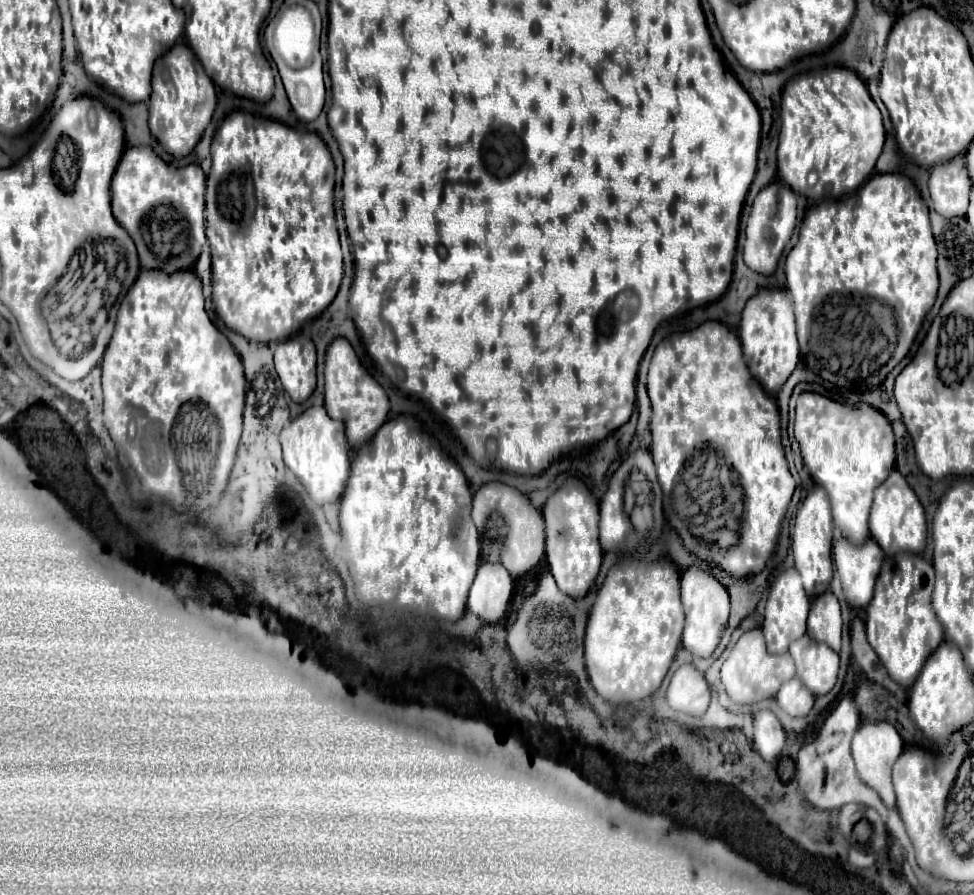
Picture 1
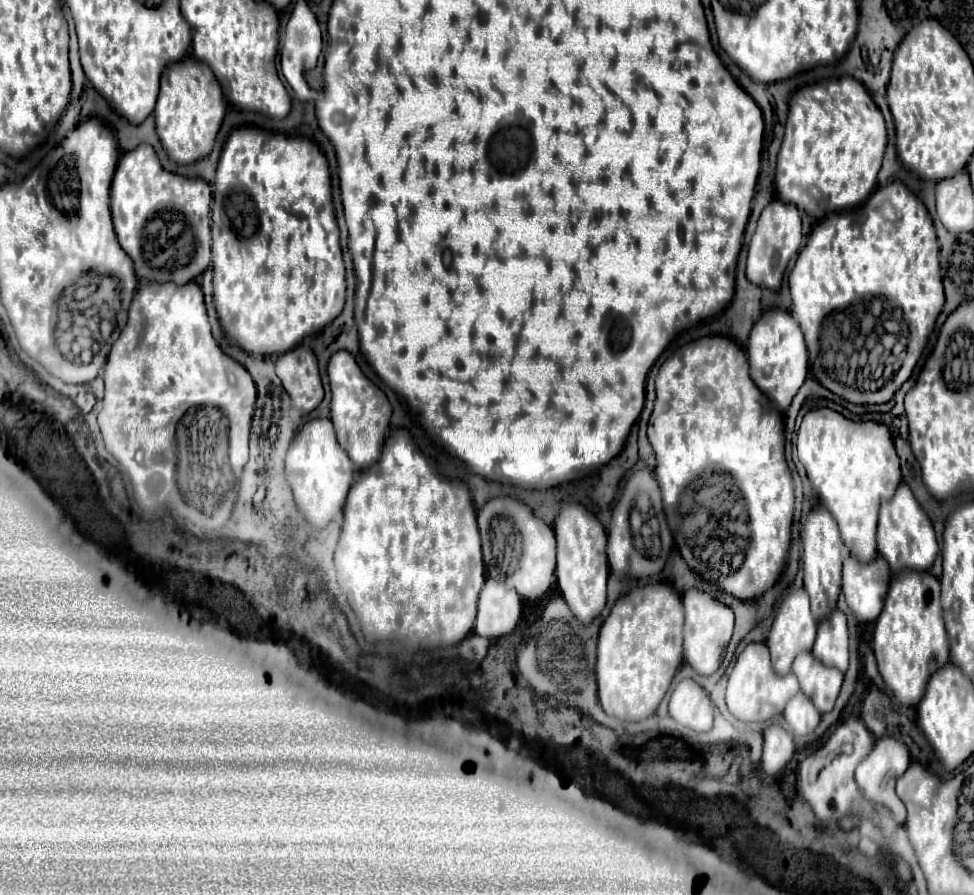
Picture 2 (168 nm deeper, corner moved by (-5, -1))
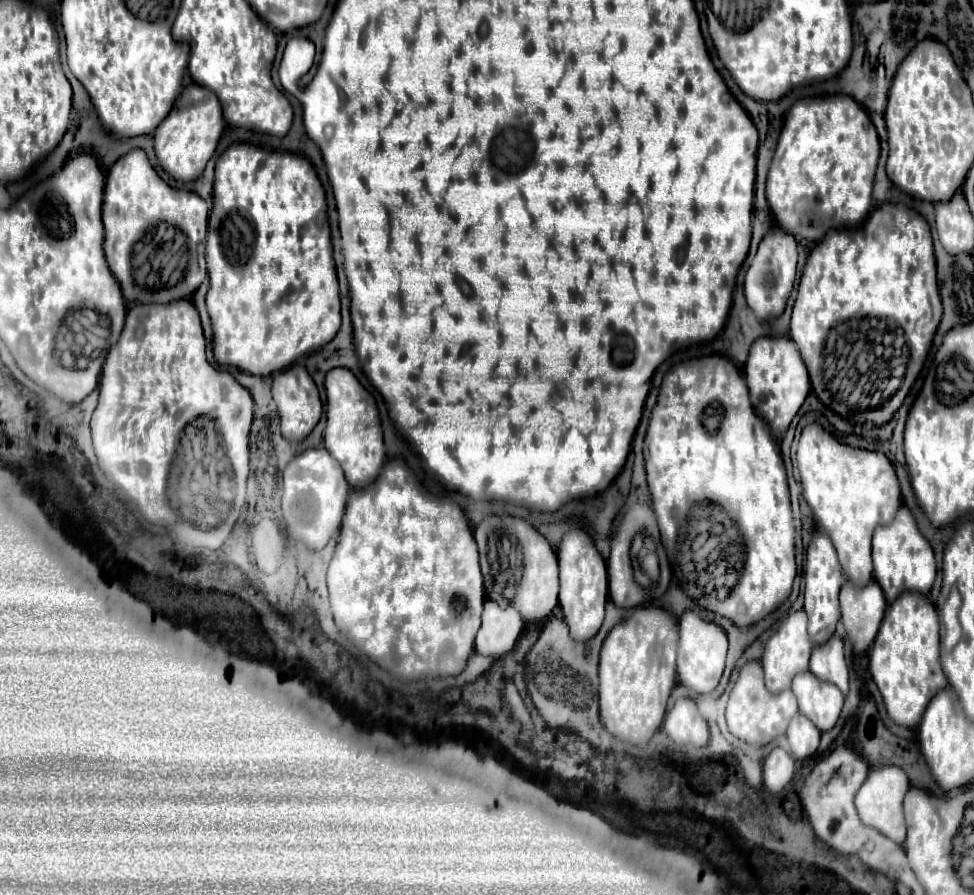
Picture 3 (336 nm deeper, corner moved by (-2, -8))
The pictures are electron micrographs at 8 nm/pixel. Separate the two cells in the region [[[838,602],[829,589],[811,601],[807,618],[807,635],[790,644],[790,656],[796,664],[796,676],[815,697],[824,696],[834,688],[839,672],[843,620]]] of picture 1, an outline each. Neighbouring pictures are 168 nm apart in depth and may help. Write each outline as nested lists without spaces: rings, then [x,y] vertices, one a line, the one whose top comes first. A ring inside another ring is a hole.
[[[829,589],[811,601],[807,618],[807,636],[812,641],[826,644],[833,648],[834,652],[840,653],[843,620],[838,602]]]
[[[805,635],[790,644],[790,656],[796,664],[796,676],[813,696],[824,696],[834,688],[840,658],[833,648]]]

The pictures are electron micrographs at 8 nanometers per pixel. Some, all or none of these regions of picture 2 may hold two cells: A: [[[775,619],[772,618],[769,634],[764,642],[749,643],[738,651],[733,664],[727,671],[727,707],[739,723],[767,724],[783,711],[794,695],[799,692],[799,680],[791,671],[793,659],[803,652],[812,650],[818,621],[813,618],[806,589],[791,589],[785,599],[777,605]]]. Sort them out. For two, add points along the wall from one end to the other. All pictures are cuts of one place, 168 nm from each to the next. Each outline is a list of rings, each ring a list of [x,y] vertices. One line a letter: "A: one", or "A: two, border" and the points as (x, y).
A: two, border (765, 642), (772, 668), (779, 674), (788, 673)

